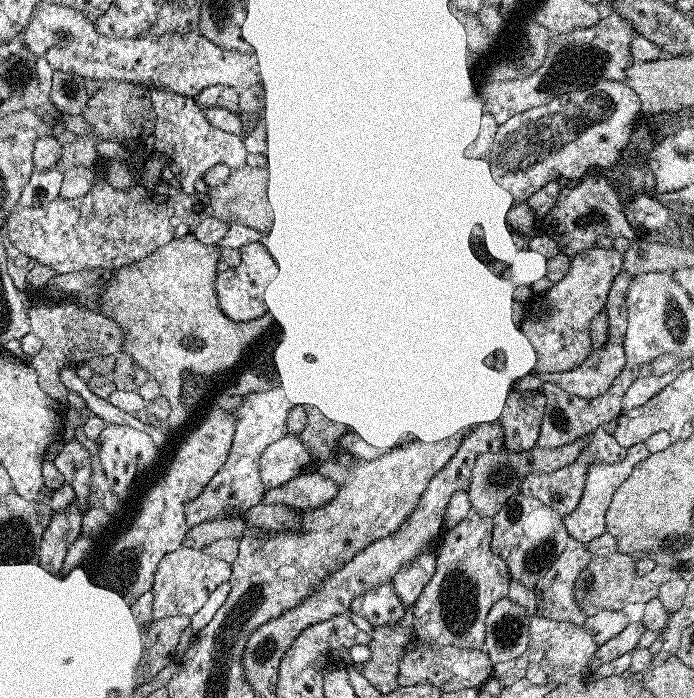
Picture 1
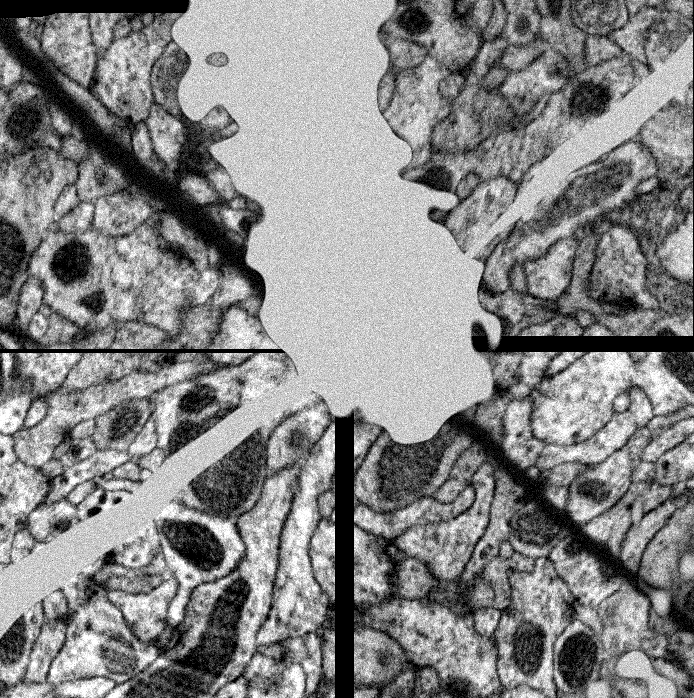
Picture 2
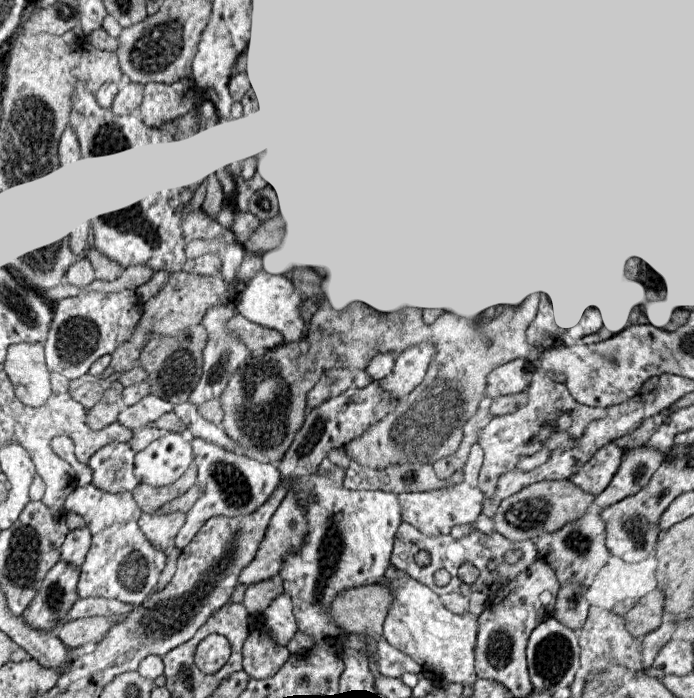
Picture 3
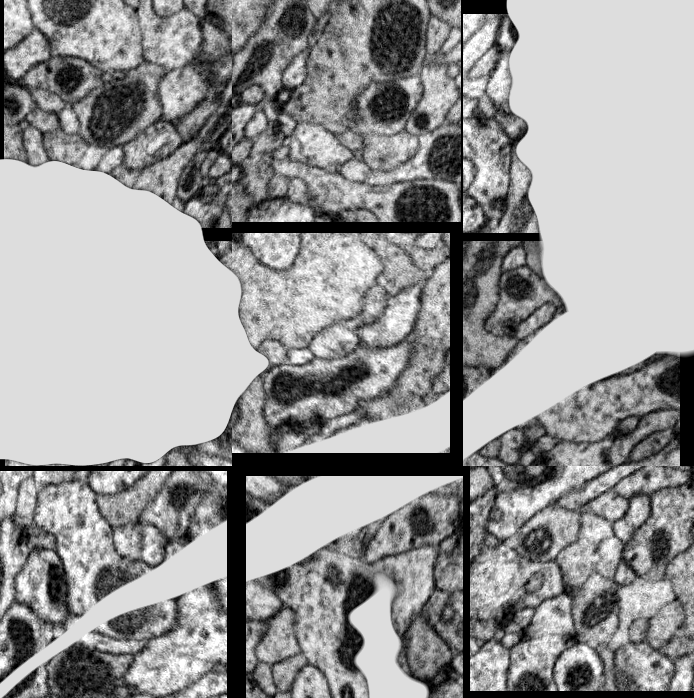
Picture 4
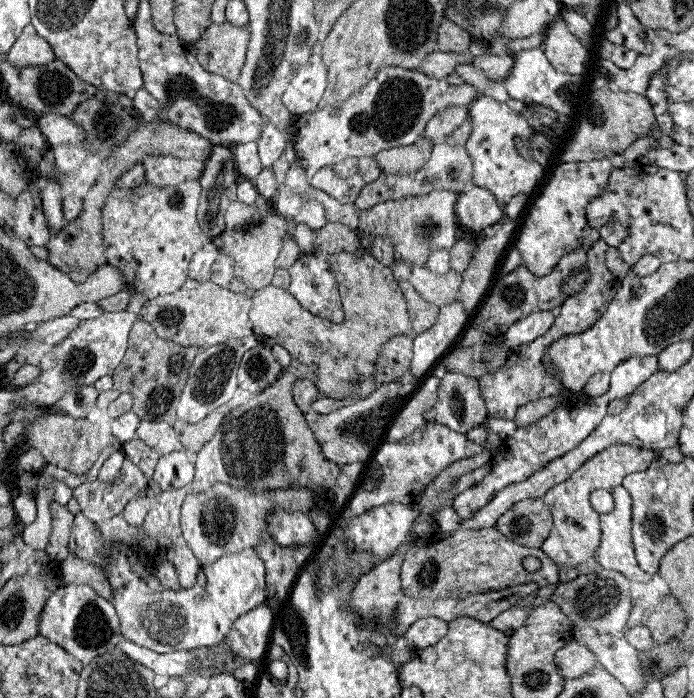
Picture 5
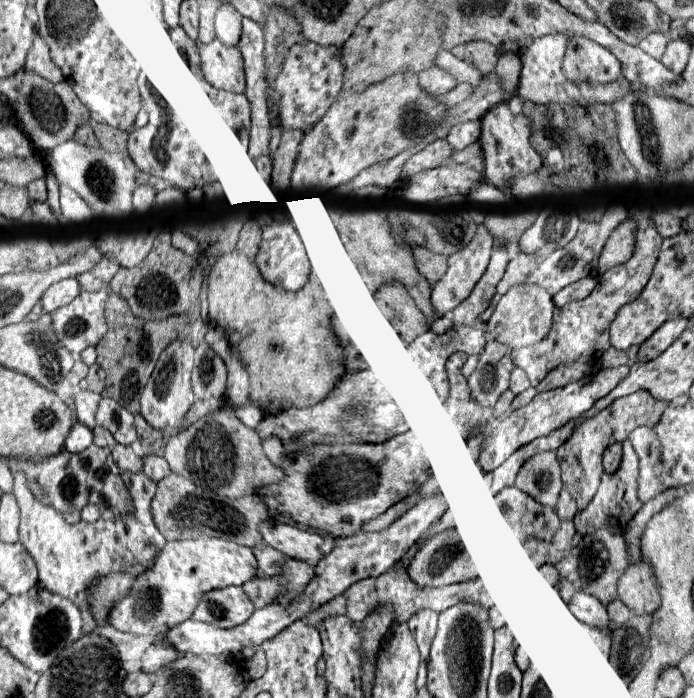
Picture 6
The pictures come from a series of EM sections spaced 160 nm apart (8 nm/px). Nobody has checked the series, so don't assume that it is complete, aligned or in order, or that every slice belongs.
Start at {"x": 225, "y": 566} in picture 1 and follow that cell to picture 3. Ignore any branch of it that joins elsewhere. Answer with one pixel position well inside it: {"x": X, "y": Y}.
{"x": 263, "y": 656}

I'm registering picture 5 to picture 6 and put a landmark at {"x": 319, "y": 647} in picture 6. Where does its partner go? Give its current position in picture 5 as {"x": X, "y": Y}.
{"x": 302, "y": 665}

